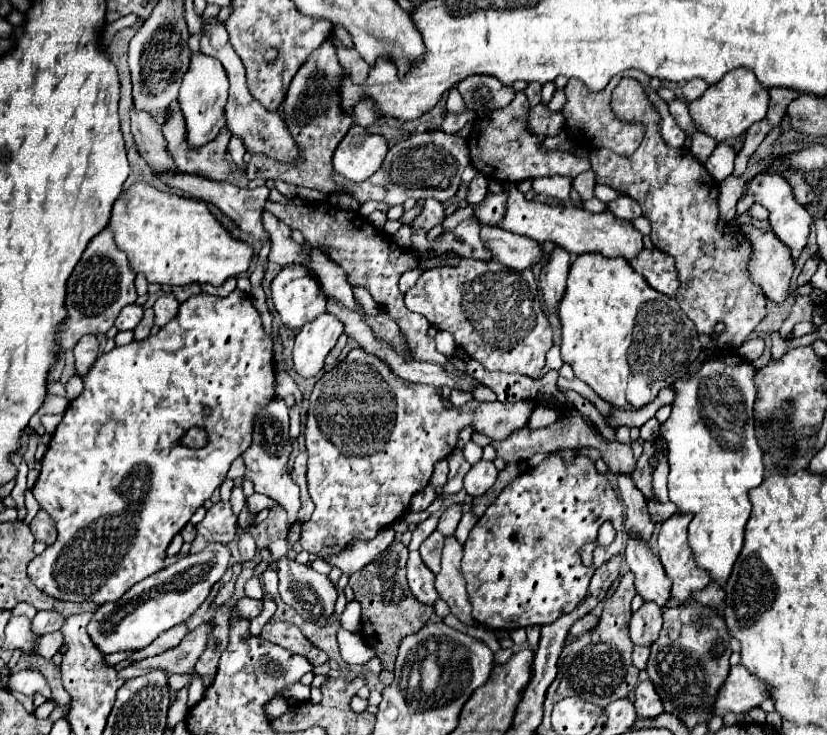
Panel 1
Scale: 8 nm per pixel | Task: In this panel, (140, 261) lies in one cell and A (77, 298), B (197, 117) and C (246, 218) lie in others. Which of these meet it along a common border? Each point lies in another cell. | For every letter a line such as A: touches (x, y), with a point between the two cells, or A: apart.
A: touches (121, 250)
B: apart
C: touches (189, 196)

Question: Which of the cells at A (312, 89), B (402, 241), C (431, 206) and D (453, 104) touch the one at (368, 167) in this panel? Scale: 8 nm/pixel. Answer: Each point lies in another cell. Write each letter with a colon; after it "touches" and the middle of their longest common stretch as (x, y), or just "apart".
A: touches (336, 148)
B: apart
C: apart
D: apart

